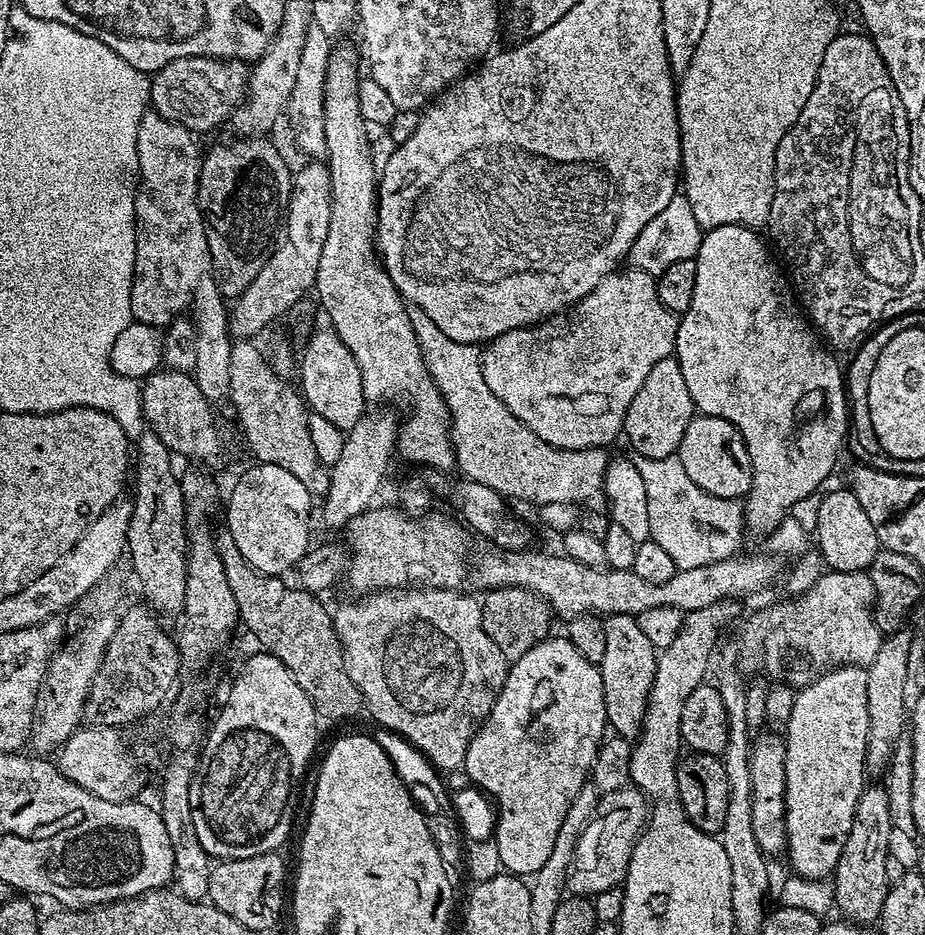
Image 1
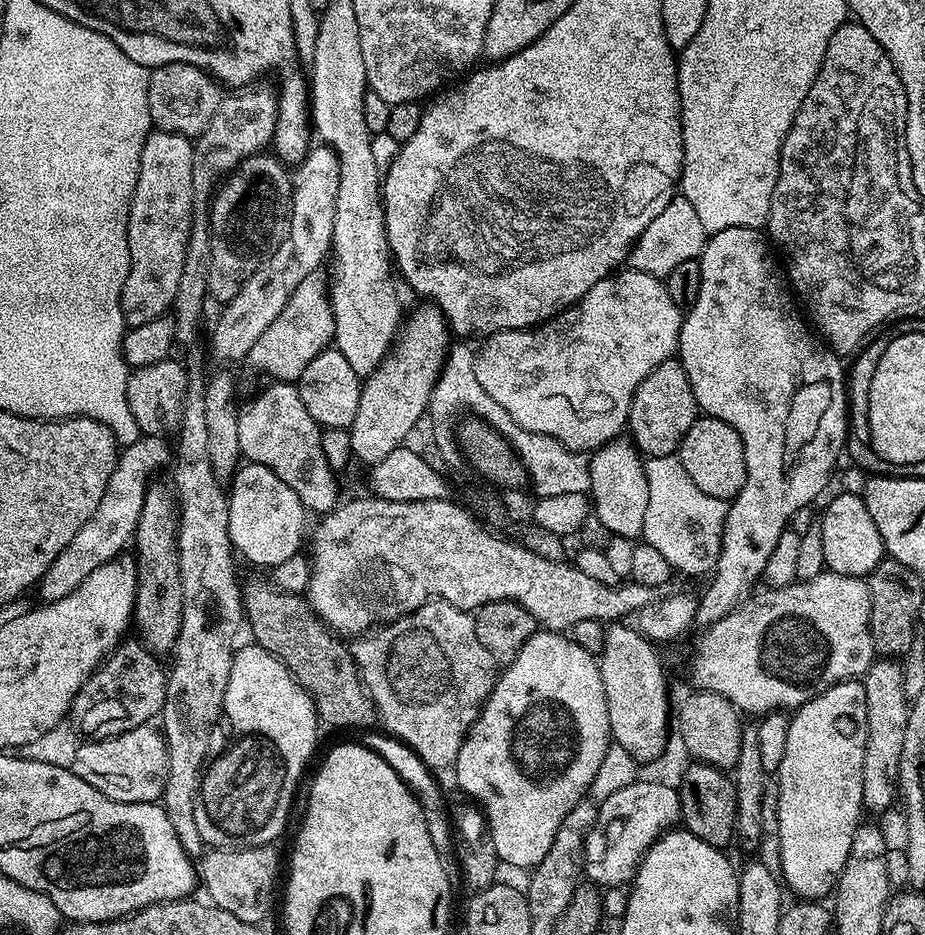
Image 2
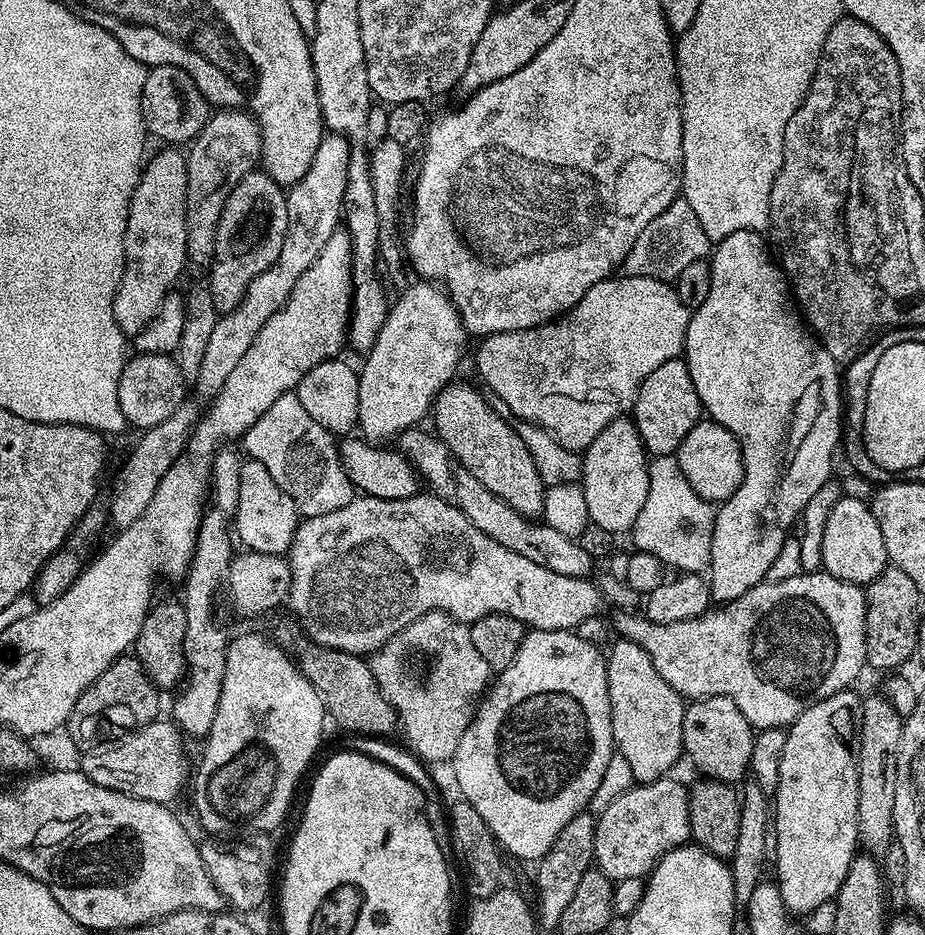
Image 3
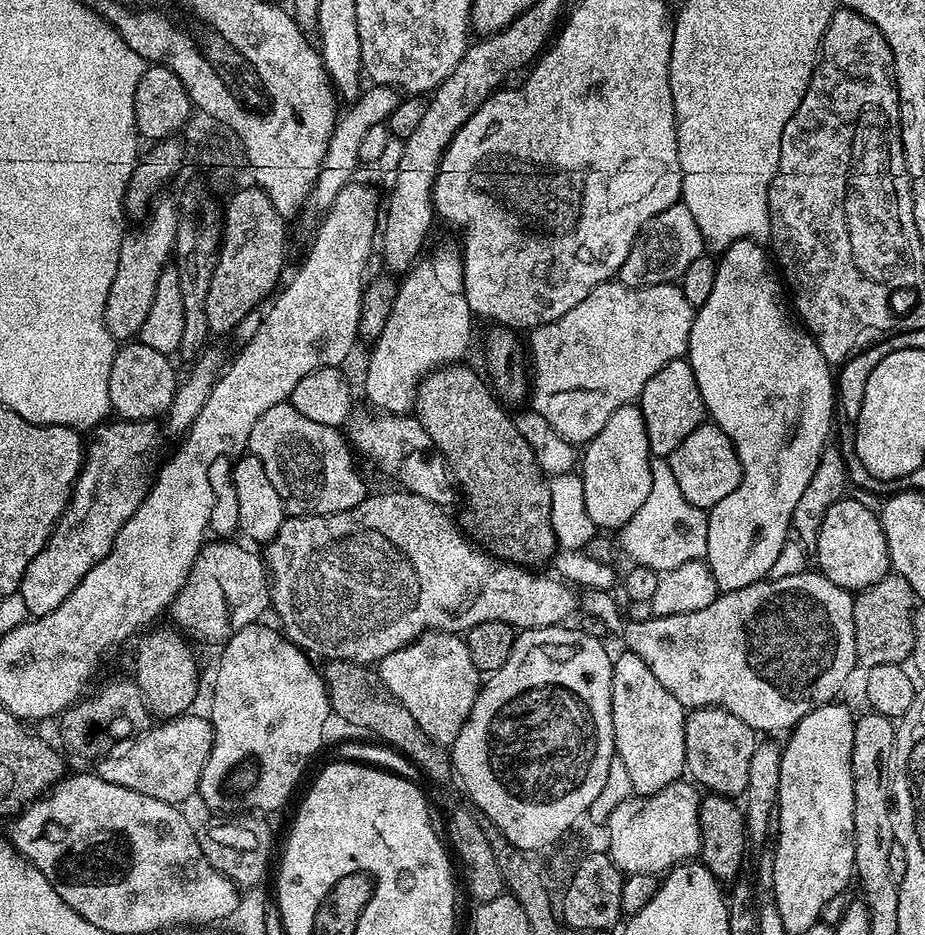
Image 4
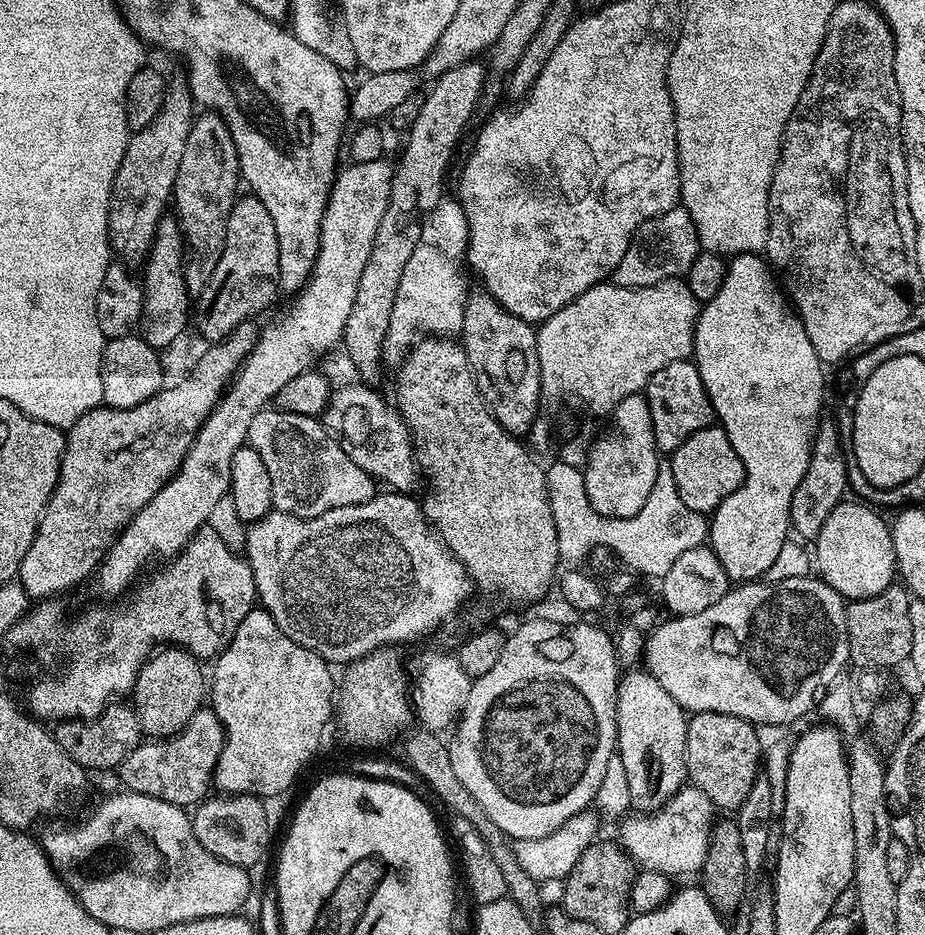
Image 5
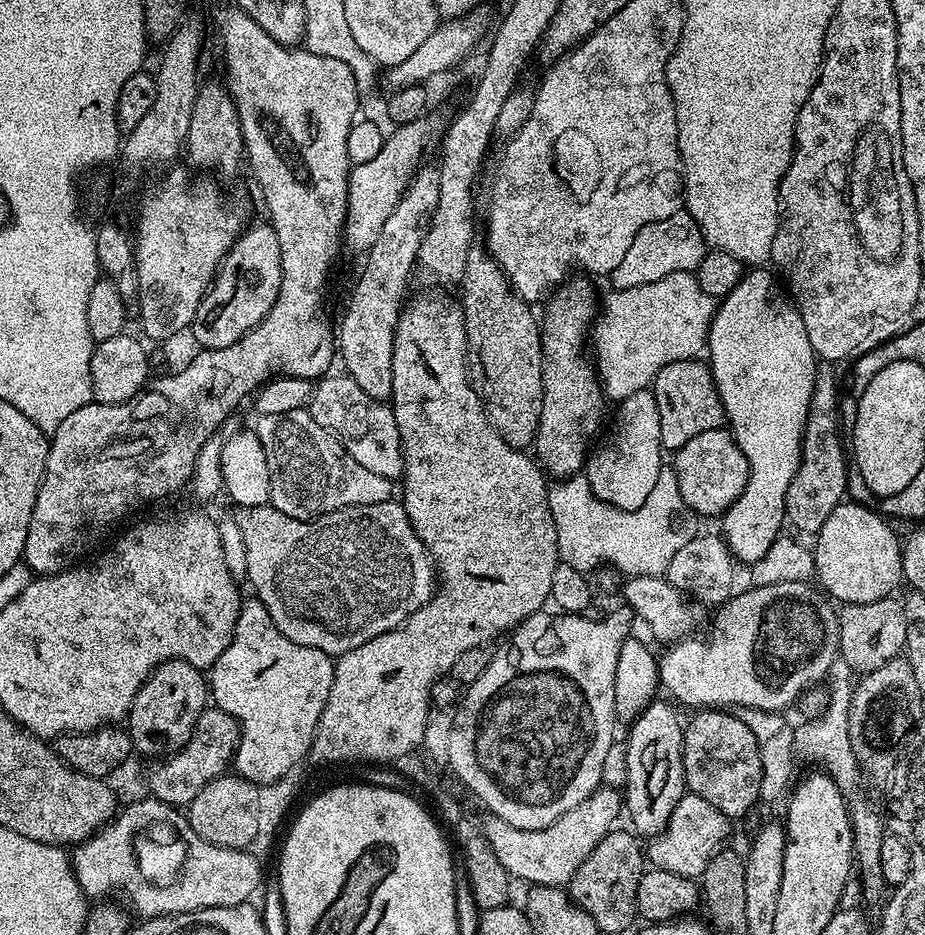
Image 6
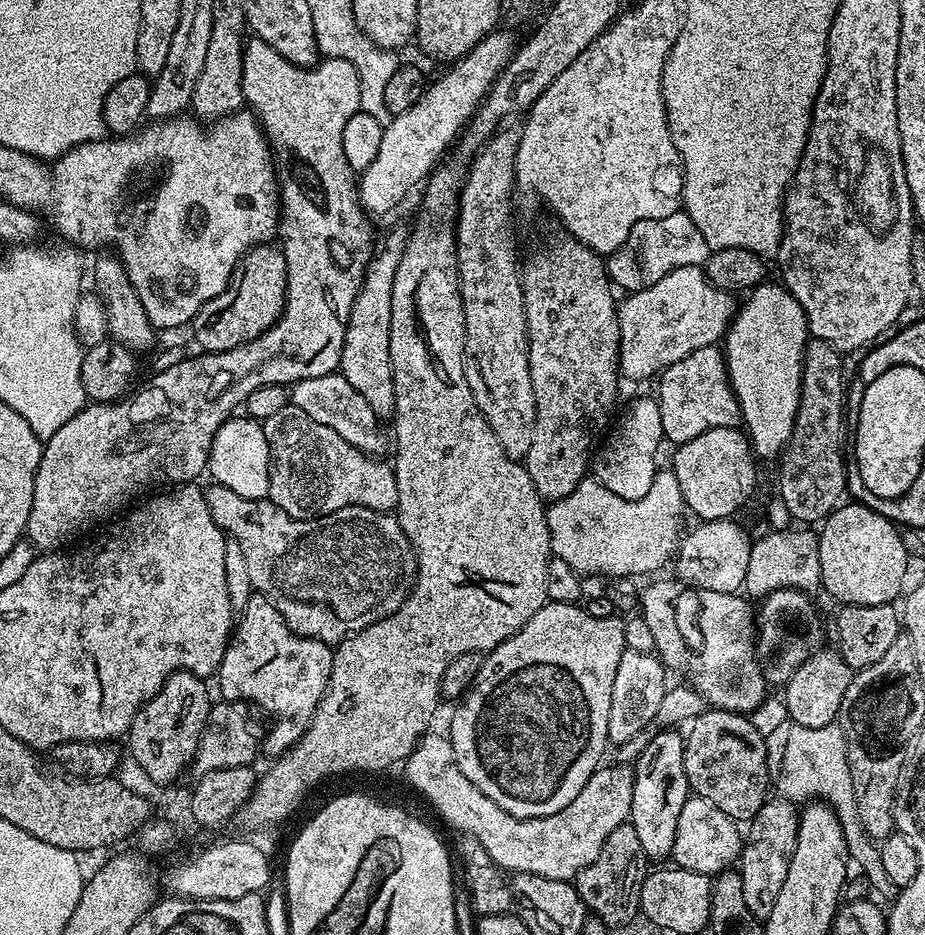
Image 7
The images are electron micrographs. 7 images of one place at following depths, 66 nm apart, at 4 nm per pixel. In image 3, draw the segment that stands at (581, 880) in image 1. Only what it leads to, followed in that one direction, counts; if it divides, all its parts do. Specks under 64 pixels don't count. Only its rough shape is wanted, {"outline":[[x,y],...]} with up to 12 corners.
{"outline":[[637,783],[598,816],[595,867],[647,877],[689,843],[688,788]]}

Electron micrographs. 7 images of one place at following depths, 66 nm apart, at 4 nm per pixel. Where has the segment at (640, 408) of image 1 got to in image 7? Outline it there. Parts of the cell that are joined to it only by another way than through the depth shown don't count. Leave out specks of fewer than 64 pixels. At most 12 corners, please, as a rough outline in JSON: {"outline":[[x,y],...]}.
{"outline":[[719,347],[660,373],[669,445],[735,428],[740,407]]}

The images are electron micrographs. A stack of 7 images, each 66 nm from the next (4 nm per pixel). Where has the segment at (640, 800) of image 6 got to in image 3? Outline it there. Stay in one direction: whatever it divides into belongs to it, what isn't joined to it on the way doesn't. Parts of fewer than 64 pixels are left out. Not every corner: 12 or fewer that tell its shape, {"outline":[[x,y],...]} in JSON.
{"outline":[[623,638],[606,652],[612,743],[634,780],[667,777],[686,704]]}

